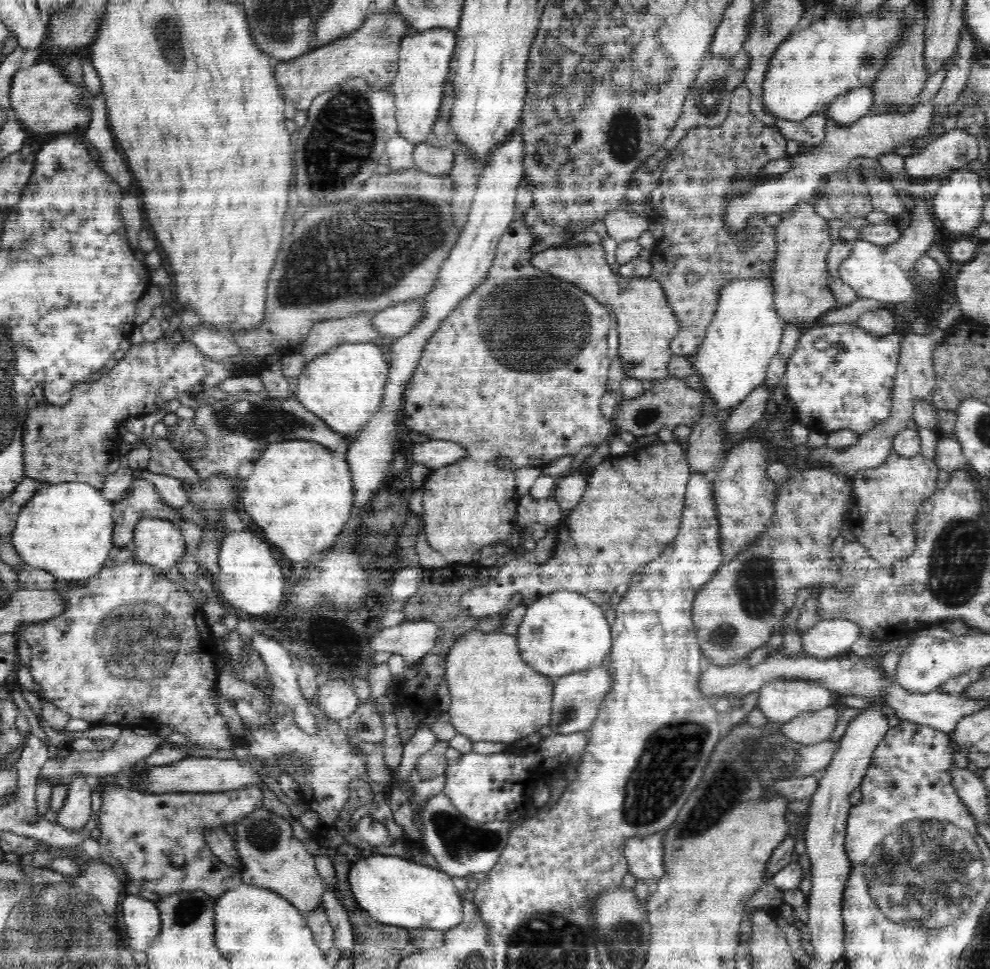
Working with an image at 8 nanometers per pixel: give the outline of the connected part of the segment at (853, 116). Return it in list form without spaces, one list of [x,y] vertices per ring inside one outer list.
[[[862,85],[846,91],[828,105],[824,114],[828,120],[834,120],[839,126],[850,126],[856,119],[862,119],[870,113],[873,105],[873,89]]]

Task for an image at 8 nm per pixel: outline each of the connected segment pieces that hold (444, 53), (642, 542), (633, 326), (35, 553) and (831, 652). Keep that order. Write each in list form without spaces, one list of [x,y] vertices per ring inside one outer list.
[[[448,29],[411,31],[401,40],[397,73],[390,84],[390,91],[394,93],[398,133],[414,146],[426,141],[438,120],[443,86],[450,72],[454,49],[455,33]]]
[[[658,440],[634,454],[635,458],[630,460],[630,464],[623,464],[623,456],[620,455],[619,466],[615,464],[617,456],[610,454],[586,475],[588,488],[571,513],[562,518],[563,528],[556,538],[557,545],[550,560],[542,564],[530,564],[518,559],[510,560],[508,564],[497,569],[493,583],[465,591],[459,601],[462,610],[466,611],[470,617],[486,618],[504,610],[510,598],[517,593],[522,595],[522,605],[527,607],[534,604],[536,600],[560,590],[582,594],[596,605],[602,605],[610,602],[610,598],[617,593],[616,588],[620,584],[622,588],[624,584],[630,584],[632,582],[630,576],[634,572],[641,572],[647,562],[652,562],[652,559],[660,556],[663,550],[658,548],[668,546],[668,543],[672,542],[678,534],[679,525],[682,522],[685,492],[691,476],[686,453],[678,440],[669,442]]]
[[[590,244],[580,248],[549,248],[534,254],[530,263],[534,267],[561,278],[564,282],[575,284],[582,290],[591,294],[600,304],[606,305],[614,310],[617,320],[617,331],[619,332],[619,354],[623,366],[624,376],[637,378],[638,380],[659,381],[670,376],[668,365],[673,355],[670,350],[672,339],[680,328],[672,307],[668,304],[662,285],[652,277],[632,277],[626,279],[620,274],[612,273],[610,264],[604,260],[604,247],[601,244]]]
[[[84,482],[47,483],[18,513],[11,540],[24,563],[47,570],[59,581],[83,582],[112,558],[114,520],[111,501],[100,489]]]
[[[822,619],[814,628],[801,634],[801,643],[808,657],[823,660],[849,653],[859,638],[860,629],[854,623],[843,619]]]

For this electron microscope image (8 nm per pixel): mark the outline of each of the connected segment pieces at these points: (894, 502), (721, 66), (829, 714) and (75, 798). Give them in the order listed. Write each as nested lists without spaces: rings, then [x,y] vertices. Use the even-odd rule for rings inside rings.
[[[892,453],[884,464],[859,470],[849,478],[853,490],[847,523],[858,544],[868,549],[873,562],[880,568],[906,560],[916,544],[913,522],[919,506],[932,496],[939,468],[934,460],[921,453],[903,457]]]
[[[706,57],[702,70],[698,72],[692,88],[685,96],[682,115],[677,121],[676,127],[672,129],[670,137],[665,141],[662,150],[672,152],[690,129],[702,126],[720,126],[728,118],[732,90],[744,83],[744,76],[746,76],[746,72],[732,68],[732,62],[728,57],[723,59],[722,57]]]
[[[831,705],[818,712],[800,713],[791,722],[780,724],[781,735],[800,744],[818,744],[831,738],[837,721],[836,709]]]
[[[74,776],[67,785],[68,796],[57,812],[56,824],[66,830],[84,830],[90,818],[92,780],[86,776]]]

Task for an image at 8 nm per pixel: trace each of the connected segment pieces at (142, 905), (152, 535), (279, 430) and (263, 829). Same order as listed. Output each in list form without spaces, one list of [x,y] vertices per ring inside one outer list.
[[[130,892],[122,902],[122,914],[130,948],[146,953],[152,940],[160,934],[160,911],[156,903]]]
[[[142,517],[133,532],[136,560],[166,574],[186,554],[180,528],[168,519]]]
[[[238,391],[228,393],[225,399],[216,403],[201,404],[196,408],[194,417],[196,429],[204,431],[208,442],[204,448],[204,454],[198,458],[189,458],[187,452],[191,448],[184,448],[182,452],[184,460],[196,471],[200,479],[209,479],[216,473],[228,475],[234,483],[239,480],[236,475],[242,462],[254,460],[254,454],[260,450],[266,450],[272,442],[284,442],[284,440],[307,440],[320,443],[330,450],[338,450],[340,444],[347,444],[347,448],[355,439],[353,435],[342,435],[334,432],[319,416],[306,410],[297,396],[288,396],[286,400],[272,398],[265,392]]]
[[[256,808],[246,814],[242,822],[234,825],[234,847],[240,855],[243,870],[240,871],[244,884],[272,890],[292,903],[307,917],[314,908],[323,906],[324,883],[316,869],[314,857],[302,841],[292,833],[292,825],[286,818],[270,813],[264,808]]]

